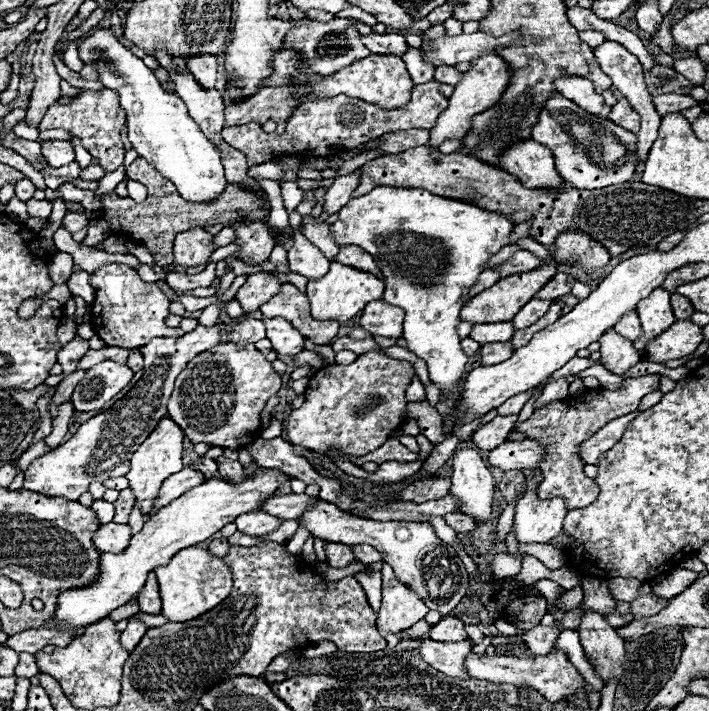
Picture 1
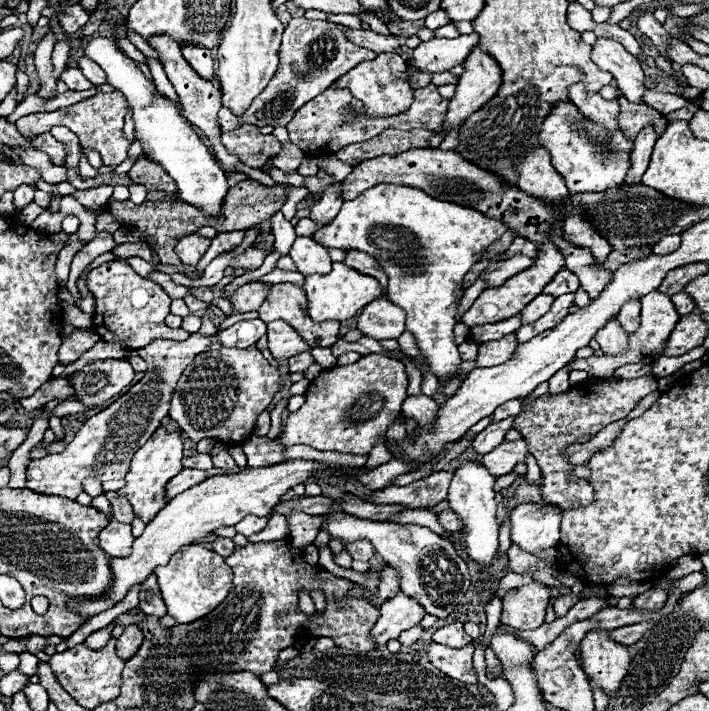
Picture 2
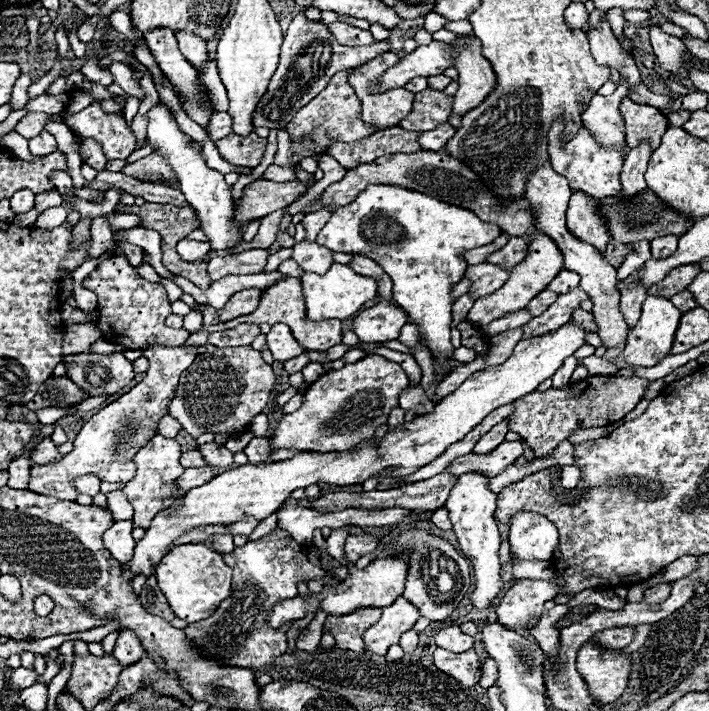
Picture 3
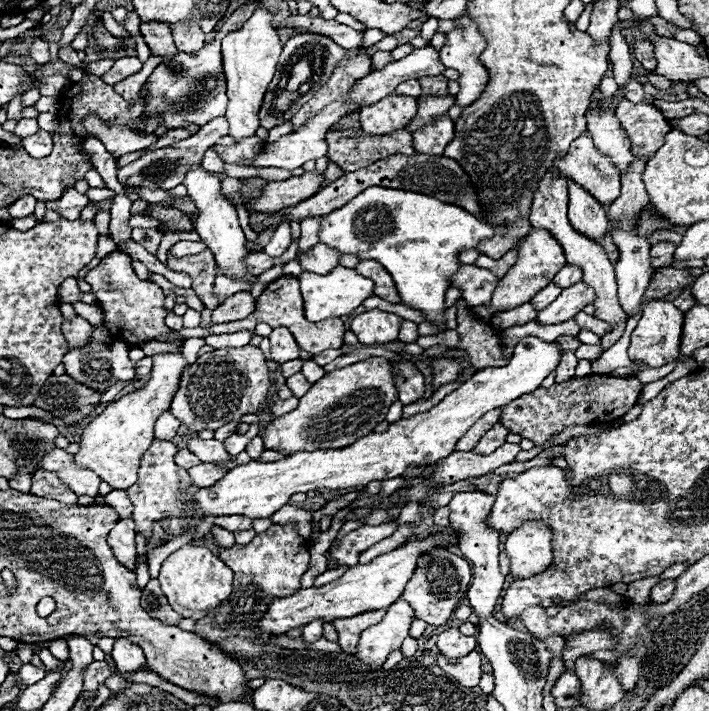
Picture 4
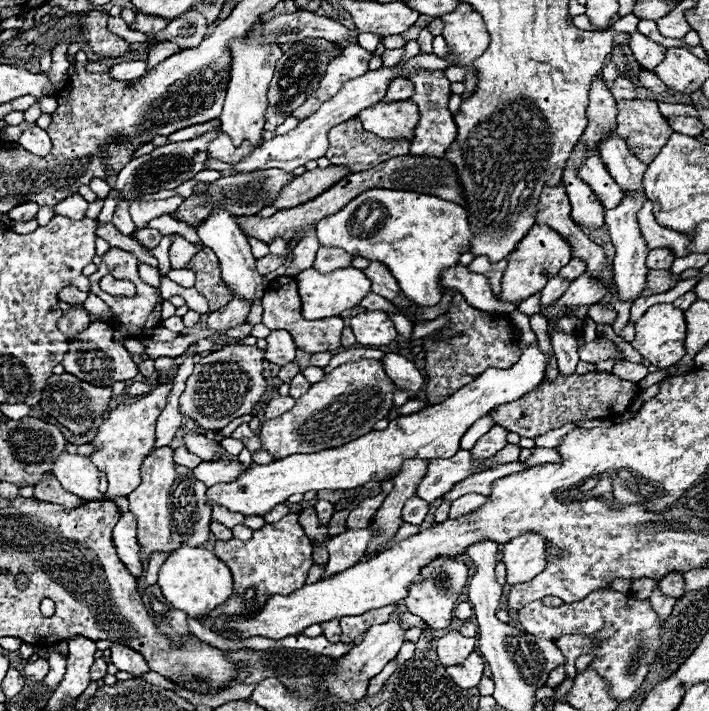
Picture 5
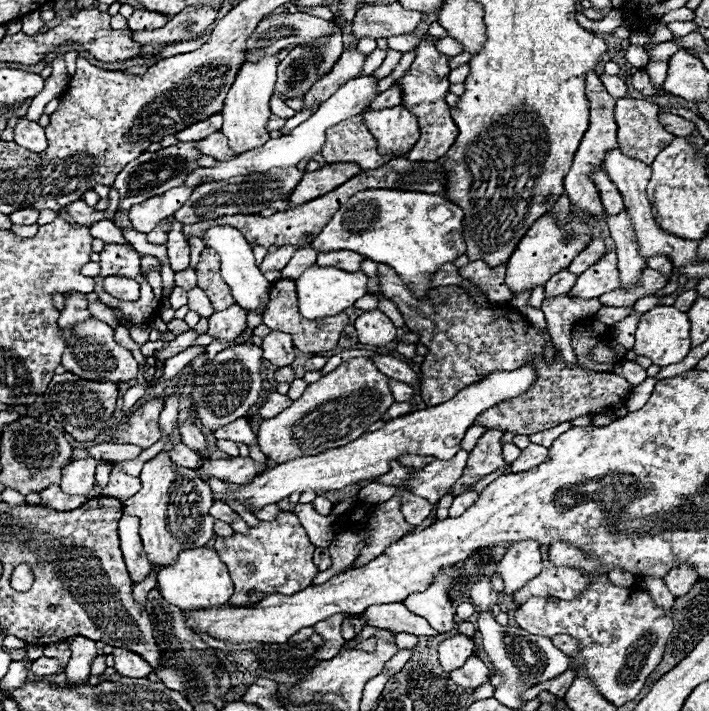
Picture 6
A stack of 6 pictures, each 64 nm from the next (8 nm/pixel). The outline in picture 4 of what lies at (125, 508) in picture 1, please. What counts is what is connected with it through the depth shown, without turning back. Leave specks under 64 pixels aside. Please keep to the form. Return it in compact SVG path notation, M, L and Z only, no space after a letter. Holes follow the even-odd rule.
M114 490L114 492L106 494L106 496L104 496L104 502L106 502L108 506L114 506L114 508L118 510L120 518L132 516L132 504L130 504L130 500L128 500L128 496L126 496L124 490Z

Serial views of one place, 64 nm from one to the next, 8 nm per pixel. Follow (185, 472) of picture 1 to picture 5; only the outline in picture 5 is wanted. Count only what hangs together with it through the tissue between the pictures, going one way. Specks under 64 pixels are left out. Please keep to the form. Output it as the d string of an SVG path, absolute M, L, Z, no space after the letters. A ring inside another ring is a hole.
M212 460L212 462L202 462L200 466L194 468L196 478L200 478L206 486L214 486L216 482L234 482L244 470L250 466L244 466L238 460Z

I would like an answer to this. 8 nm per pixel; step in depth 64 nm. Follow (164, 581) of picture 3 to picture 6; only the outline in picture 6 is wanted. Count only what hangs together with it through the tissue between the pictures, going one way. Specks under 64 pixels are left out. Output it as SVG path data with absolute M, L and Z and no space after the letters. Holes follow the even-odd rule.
M194 548L184 550L178 554L174 566L160 568L158 572L158 590L160 594L174 606L180 608L208 608L218 606L230 600L234 594L234 584L228 574L226 564L220 560L220 556L210 548Z

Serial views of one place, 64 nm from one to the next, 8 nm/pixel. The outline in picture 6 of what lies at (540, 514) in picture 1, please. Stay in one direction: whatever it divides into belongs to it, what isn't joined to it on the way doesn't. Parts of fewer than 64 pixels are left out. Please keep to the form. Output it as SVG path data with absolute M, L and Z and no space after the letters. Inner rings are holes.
M524 540L510 546L508 554L496 564L498 576L504 580L502 594L512 598L514 592L524 588L542 570L542 552L538 542Z

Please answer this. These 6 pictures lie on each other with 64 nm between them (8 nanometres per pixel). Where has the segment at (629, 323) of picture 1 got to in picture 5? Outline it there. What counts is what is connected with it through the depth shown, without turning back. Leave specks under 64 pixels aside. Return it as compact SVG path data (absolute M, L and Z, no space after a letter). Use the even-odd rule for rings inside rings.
M630 194L622 200L622 204L618 208L608 210L606 220L604 220L610 228L612 244L616 246L614 282L616 282L616 290L618 290L620 298L624 298L624 300L634 298L640 290L644 290L644 280L646 280L646 274L648 274L648 268L646 268L648 250L646 250L646 242L640 236L638 224L636 224L636 210L640 208L640 202L642 202L642 194Z

